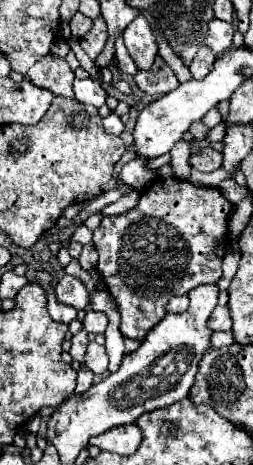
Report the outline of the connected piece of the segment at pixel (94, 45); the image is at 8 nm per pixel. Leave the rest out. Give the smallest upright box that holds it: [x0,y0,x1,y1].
[80,17,108,61]

